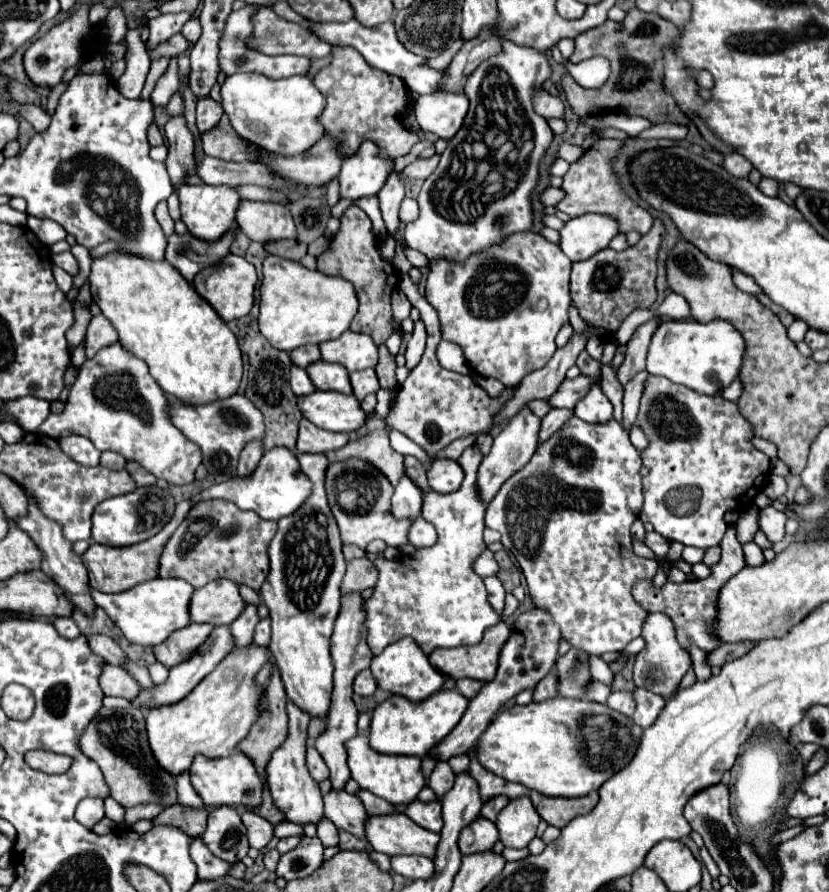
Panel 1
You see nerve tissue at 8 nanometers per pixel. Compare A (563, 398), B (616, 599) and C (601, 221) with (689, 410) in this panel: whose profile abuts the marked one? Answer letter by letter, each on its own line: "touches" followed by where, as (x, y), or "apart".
A: apart
B: touches (642, 497)
C: apart

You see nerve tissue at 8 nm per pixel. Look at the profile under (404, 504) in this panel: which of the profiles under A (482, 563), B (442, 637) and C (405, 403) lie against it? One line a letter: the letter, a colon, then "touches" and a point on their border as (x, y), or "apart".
A: apart
B: touches (421, 505)
C: touches (400, 479)

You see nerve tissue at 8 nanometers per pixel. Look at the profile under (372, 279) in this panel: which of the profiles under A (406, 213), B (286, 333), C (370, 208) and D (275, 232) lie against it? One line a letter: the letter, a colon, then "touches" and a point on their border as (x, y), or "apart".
A: apart
B: touches (353, 289)
C: touches (369, 219)
D: apart

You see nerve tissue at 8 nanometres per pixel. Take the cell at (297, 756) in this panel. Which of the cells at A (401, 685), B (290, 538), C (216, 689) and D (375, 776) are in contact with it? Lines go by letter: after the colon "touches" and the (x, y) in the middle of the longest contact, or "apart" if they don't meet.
A: apart
B: touches (300, 707)
C: apart
D: apart

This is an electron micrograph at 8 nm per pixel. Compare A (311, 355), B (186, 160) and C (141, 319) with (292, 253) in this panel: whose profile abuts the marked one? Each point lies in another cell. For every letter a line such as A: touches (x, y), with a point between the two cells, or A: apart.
A: apart
B: apart
C: apart

